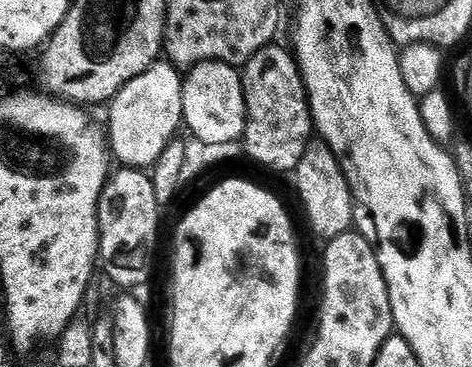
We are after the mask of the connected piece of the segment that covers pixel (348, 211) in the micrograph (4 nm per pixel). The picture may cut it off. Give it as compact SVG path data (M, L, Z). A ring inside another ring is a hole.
M317 144L310 147L303 155L301 162L295 166L295 173L297 173L297 193L301 196L301 205L305 208L305 217L309 220L310 227L313 228L319 236L325 237L324 239L332 239L344 233L348 233L354 228L354 199L352 189L342 169L342 162L327 144Z

